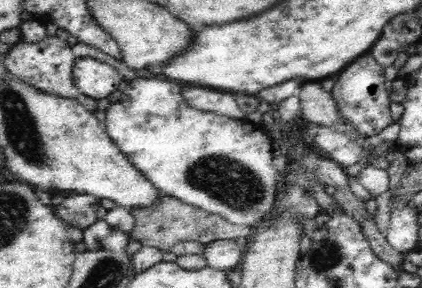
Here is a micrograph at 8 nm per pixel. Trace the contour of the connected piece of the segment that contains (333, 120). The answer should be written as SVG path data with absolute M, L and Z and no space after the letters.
M318 82L302 84L296 95L302 105L300 116L308 122L334 128L348 136L354 134L354 130L340 120L331 92L324 90Z

